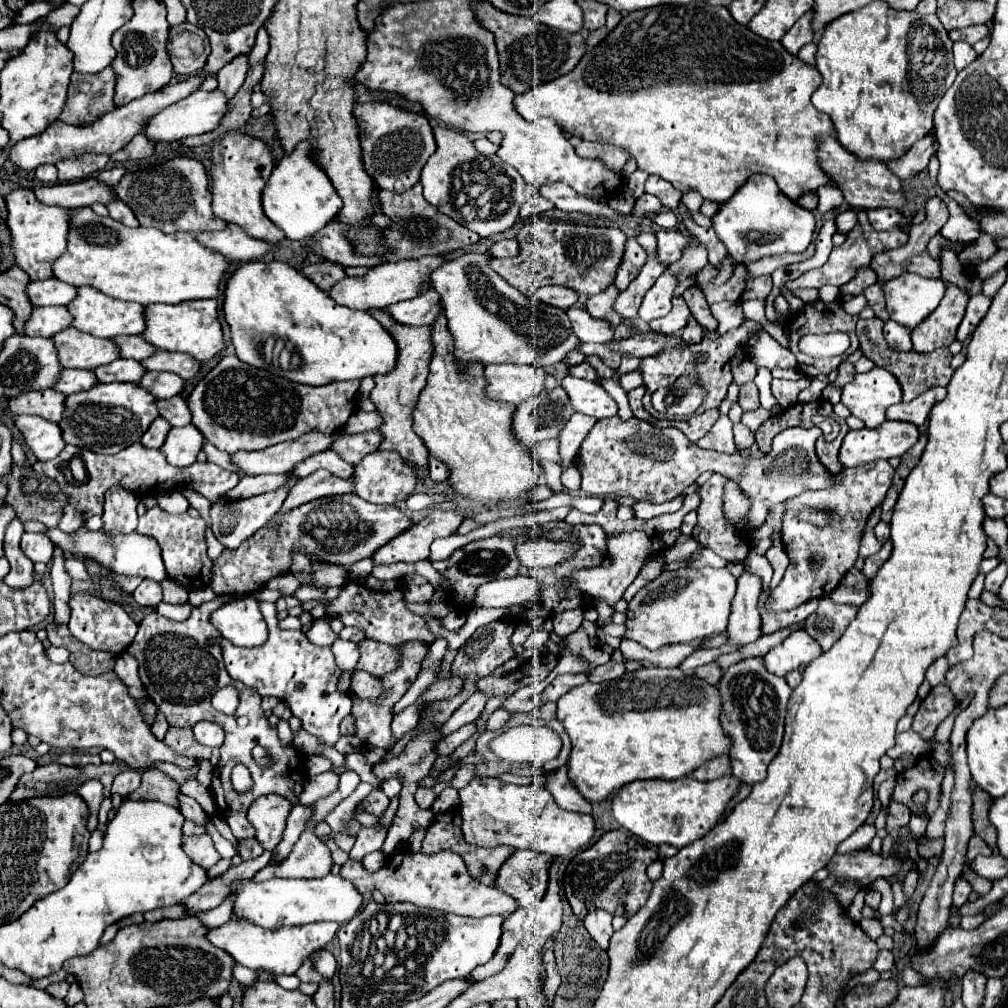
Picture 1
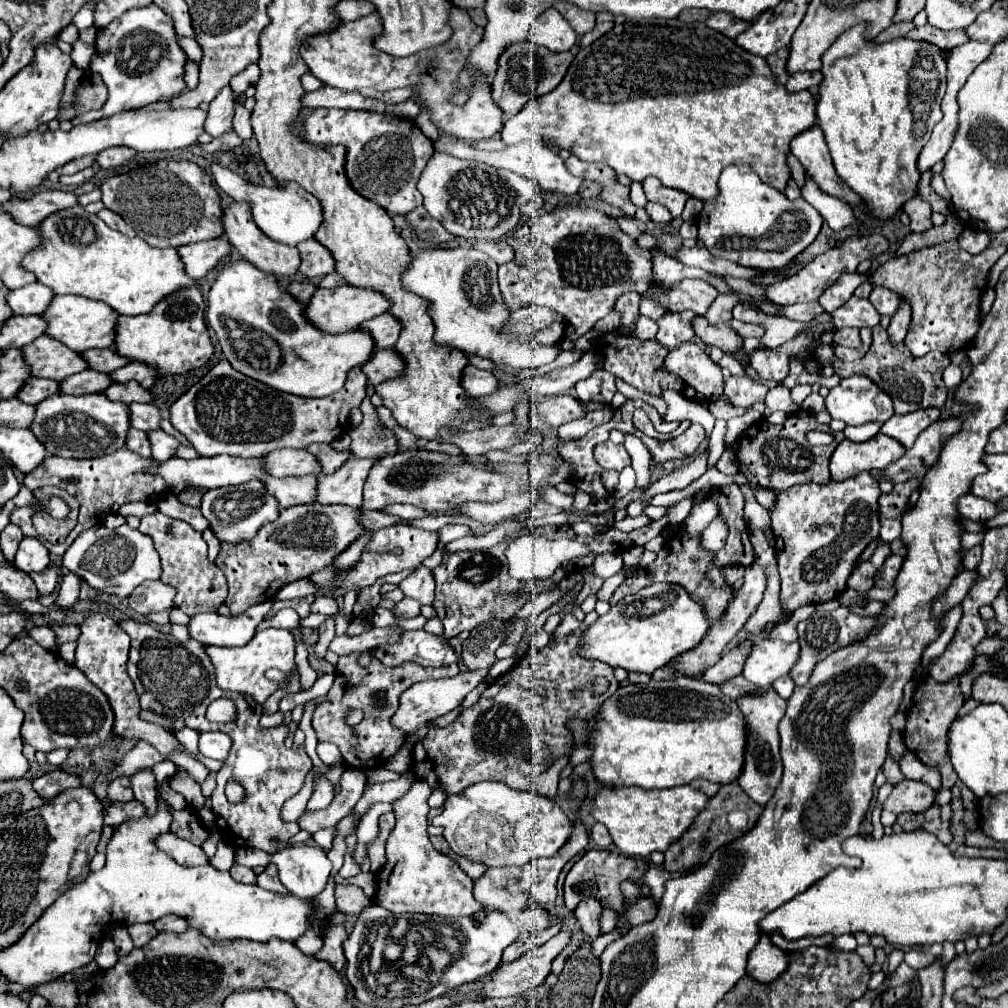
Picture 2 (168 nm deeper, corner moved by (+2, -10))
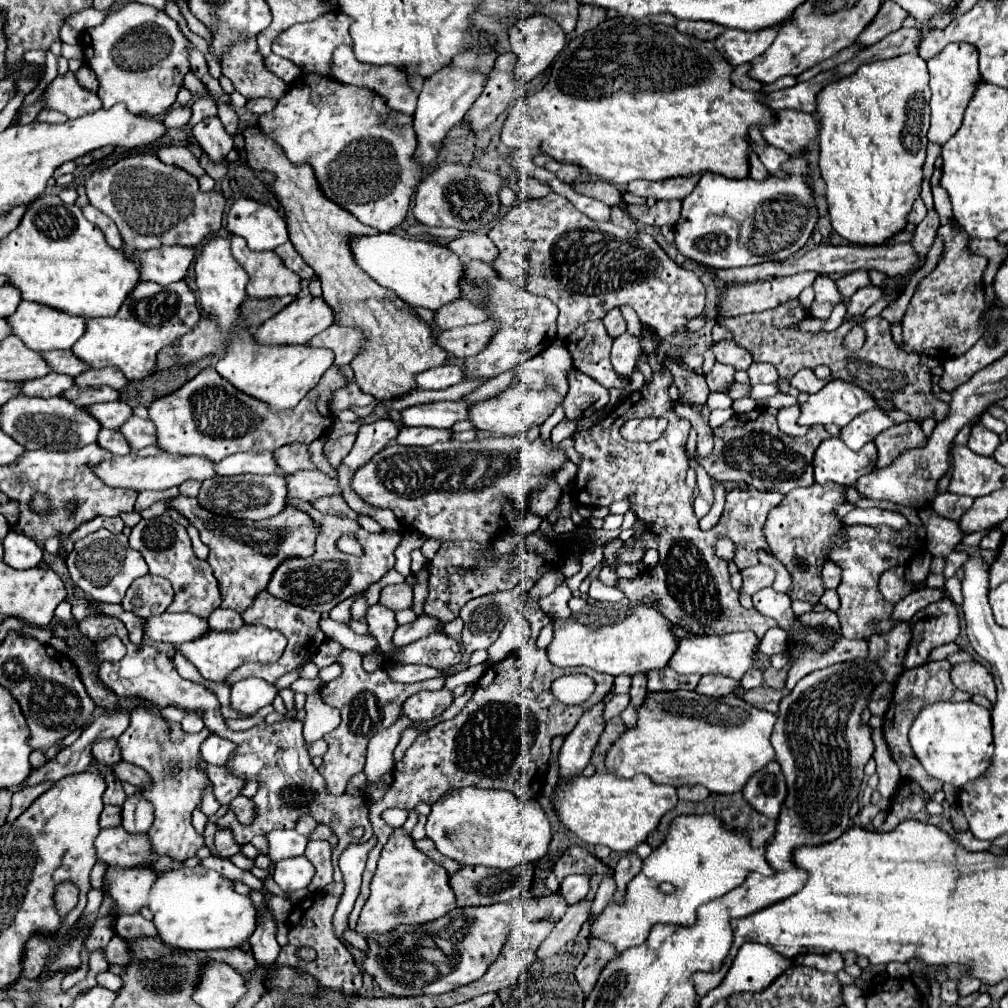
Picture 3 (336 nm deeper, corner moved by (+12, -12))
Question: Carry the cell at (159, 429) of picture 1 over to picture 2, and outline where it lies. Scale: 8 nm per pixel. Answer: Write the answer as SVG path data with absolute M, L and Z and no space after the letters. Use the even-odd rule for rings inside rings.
M132 428L130 434L126 436L126 448L132 450L132 452L136 452L136 454L142 456L142 458L150 458L150 454L152 454L146 432L142 432L142 430L134 430L134 428Z

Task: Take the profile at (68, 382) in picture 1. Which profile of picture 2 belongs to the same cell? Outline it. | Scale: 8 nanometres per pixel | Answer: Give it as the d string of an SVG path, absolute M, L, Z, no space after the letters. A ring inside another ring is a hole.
M30 378L30 382L26 382L26 386L22 386L22 390L16 394L22 402L28 402L28 404L38 404L42 402L44 398L52 396L60 392L60 384L54 382L54 380L42 380L42 378Z

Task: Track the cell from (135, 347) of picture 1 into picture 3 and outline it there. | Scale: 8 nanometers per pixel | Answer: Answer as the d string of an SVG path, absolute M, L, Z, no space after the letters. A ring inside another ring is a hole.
M66 350L66 352L46 352L44 358L46 358L46 362L50 364L50 368L54 372L64 372L64 374L70 374L74 378L90 368L90 364L86 364L84 360L74 356L72 350Z

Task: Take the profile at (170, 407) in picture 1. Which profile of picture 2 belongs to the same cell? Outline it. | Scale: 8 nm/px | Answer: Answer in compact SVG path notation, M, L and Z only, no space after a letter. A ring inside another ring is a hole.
M130 404L130 426L138 430L156 430L160 422L160 410L152 404Z

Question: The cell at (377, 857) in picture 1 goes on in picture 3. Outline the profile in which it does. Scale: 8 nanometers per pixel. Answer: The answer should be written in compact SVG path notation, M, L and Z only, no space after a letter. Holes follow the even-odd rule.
M492 904L488 908L454 908L446 916L420 926L400 924L384 934L372 932L366 938L368 948L364 952L362 970L372 976L372 980L380 986L384 994L390 996L422 996L422 994L450 992L452 988L460 988L484 976L488 966L498 958L508 936L506 918L508 918L508 904Z

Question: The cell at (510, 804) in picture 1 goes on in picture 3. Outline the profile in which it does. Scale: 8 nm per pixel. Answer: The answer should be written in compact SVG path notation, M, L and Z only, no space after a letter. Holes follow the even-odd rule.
M466 786L450 790L436 804L432 804L432 812L426 822L426 836L444 856L464 866L480 864L488 868L512 868L544 858L552 830L538 800L522 802L506 790Z

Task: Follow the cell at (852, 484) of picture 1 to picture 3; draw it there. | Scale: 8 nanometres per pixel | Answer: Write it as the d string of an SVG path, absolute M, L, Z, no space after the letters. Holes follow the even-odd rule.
M828 482L812 484L808 488L796 488L788 492L782 502L770 510L768 520L764 524L764 536L770 554L778 558L792 574L792 588L788 590L788 596L792 600L816 598L816 602L820 602L820 596L826 590L822 584L822 566L826 564L826 558L836 542L848 542L848 536L844 532L846 524L840 516L834 514L834 508L844 502L846 486Z

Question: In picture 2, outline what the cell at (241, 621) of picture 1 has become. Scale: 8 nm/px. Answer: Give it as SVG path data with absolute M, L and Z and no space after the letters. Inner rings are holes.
M272 602L250 606L238 616L220 616L216 612L202 612L190 618L188 634L204 646L244 646L256 632L256 626L270 612Z

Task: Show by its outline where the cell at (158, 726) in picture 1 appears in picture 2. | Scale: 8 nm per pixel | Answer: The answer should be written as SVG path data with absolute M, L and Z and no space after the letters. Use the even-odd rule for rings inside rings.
M138 742L126 756L124 760L114 768L114 772L110 774L110 780L114 780L114 776L126 774L126 776L134 776L140 770L152 768L158 760L162 760L162 756L158 754L158 750L154 746L150 746L148 742Z

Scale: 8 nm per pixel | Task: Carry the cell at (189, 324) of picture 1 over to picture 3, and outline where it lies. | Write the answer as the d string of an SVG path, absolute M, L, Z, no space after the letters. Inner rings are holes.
M184 280L160 286L156 282L140 282L132 298L122 304L116 316L90 318L88 330L72 346L72 352L92 368L116 366L128 380L142 380L156 372L156 356L162 348L170 348L176 338L188 334L200 322L196 298Z

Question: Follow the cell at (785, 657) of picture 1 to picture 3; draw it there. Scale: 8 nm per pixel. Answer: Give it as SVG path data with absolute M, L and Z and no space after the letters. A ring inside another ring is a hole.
M732 632L726 636L696 636L690 640L680 640L680 646L672 660L668 662L670 668L674 668L678 674L710 674L718 672L724 676L730 676L734 680L742 680L742 676L748 670L756 668L754 654L758 652L758 636L754 632Z

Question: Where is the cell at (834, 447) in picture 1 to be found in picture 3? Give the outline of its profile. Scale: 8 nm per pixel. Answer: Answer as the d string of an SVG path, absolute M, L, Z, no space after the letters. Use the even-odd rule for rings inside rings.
M758 408L748 414L734 414L714 432L712 454L708 458L698 456L698 462L712 478L722 482L746 482L758 490L778 490L782 494L798 486L814 484L812 458L818 444L830 436L824 426L812 426L806 436L788 436L780 432L776 416Z

